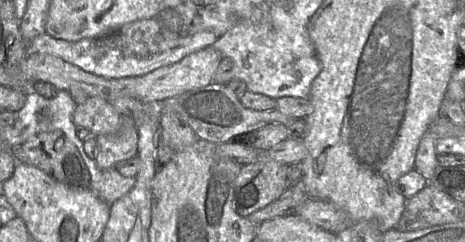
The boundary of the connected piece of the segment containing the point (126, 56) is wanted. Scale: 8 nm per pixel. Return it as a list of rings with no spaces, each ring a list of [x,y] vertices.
[[[155,16],[125,24],[118,30],[102,37],[67,41],[43,33],[27,43],[30,52],[52,54],[86,72],[104,78],[119,79],[142,76],[162,66],[179,62],[187,55],[211,46],[217,39],[213,33],[208,31],[199,31],[193,34],[171,32]]]

